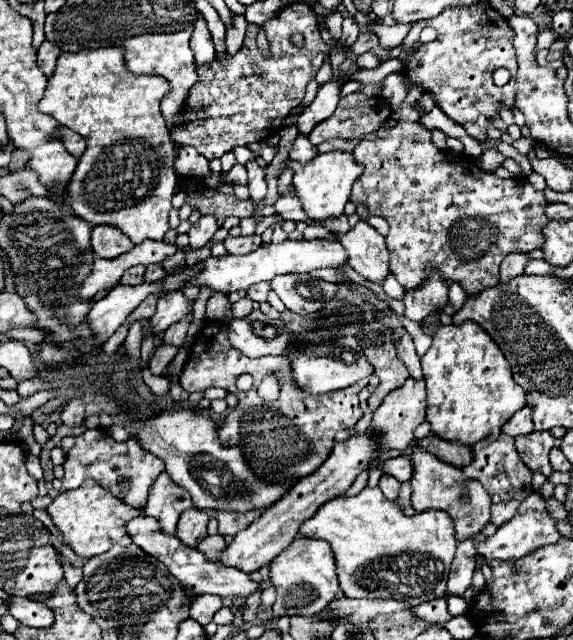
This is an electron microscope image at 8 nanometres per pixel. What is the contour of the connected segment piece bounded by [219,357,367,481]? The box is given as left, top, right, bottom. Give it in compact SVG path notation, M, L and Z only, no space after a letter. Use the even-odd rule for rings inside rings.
M275 357L275 375L279 379L281 395L277 401L273 401L273 413L269 413L265 401L261 401L257 395L257 387L253 385L251 391L239 391L239 405L225 417L219 435L223 443L239 445L245 451L247 463L259 471L259 475L269 481L287 481L305 477L319 469L319 465L329 457L333 449L335 433L355 427L355 423L363 417L357 393L367 385L367 381L359 381L335 393L311 397L309 393L295 389L295 383L291 381L291 369L287 369L283 357ZM247 431L249 435L243 435Z

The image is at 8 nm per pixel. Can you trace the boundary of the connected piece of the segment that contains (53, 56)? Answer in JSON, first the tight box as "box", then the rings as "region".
{"box":[37,41,61,79],"region":[[[45,41],[39,51],[37,51],[39,59],[37,59],[37,65],[43,69],[45,77],[49,79],[53,73],[55,73],[55,63],[57,63],[57,57],[61,55],[61,49],[57,45],[51,45],[49,41]]]}

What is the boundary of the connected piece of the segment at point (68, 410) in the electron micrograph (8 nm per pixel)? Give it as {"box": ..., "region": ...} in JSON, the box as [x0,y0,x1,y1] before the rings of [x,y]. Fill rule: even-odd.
{"box":[61,399,85,425],"region":[[[71,399],[61,411],[61,421],[65,425],[81,425],[83,419],[85,419],[85,403],[81,399]]]}

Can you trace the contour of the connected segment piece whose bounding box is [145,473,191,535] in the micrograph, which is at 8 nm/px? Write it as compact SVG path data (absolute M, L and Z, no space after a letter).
M161 473L157 477L155 485L151 487L151 497L147 501L145 515L155 517L159 521L163 533L175 535L177 519L189 507L191 507L189 493L183 487L175 485L175 481L171 481L171 477L167 477L167 473Z

